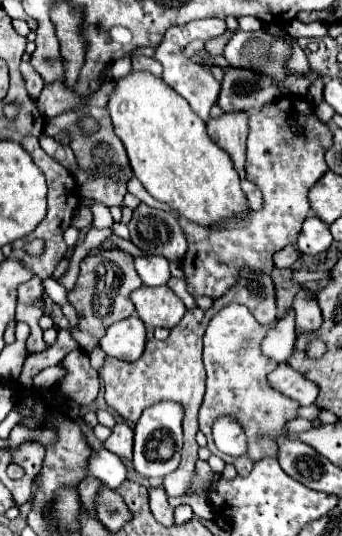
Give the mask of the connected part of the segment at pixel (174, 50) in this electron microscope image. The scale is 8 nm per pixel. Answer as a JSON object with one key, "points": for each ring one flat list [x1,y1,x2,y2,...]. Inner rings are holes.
{"points":[[198,19,194,23,188,23,188,25,182,25,182,27,172,27,166,31,164,35,164,41,156,47,156,55,154,59,160,61,164,65,164,73,162,73,162,79,172,87,176,89,176,93,180,93,192,107,192,111,208,121,210,117,210,109,212,105,218,101,218,93,220,93,220,83,214,79,214,75,204,69,202,65,192,65,192,61,188,57,184,57,184,47,194,41,194,39,214,39,214,37,220,37,222,33,226,31,226,23,220,21,220,19]]}

